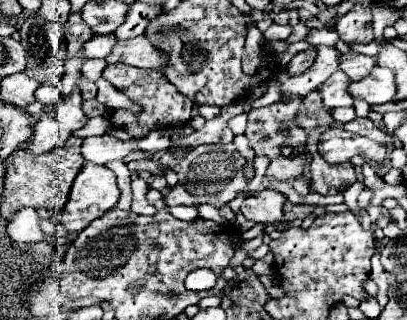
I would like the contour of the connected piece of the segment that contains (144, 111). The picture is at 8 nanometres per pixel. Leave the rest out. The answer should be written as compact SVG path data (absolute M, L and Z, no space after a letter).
M107 65L103 71L103 77L121 93L125 93L133 103L137 103L139 111L129 109L115 109L111 115L111 125L123 129L129 133L129 137L145 137L153 129L163 127L181 127L191 121L191 109L193 101L181 95L157 69L135 69L129 65Z

